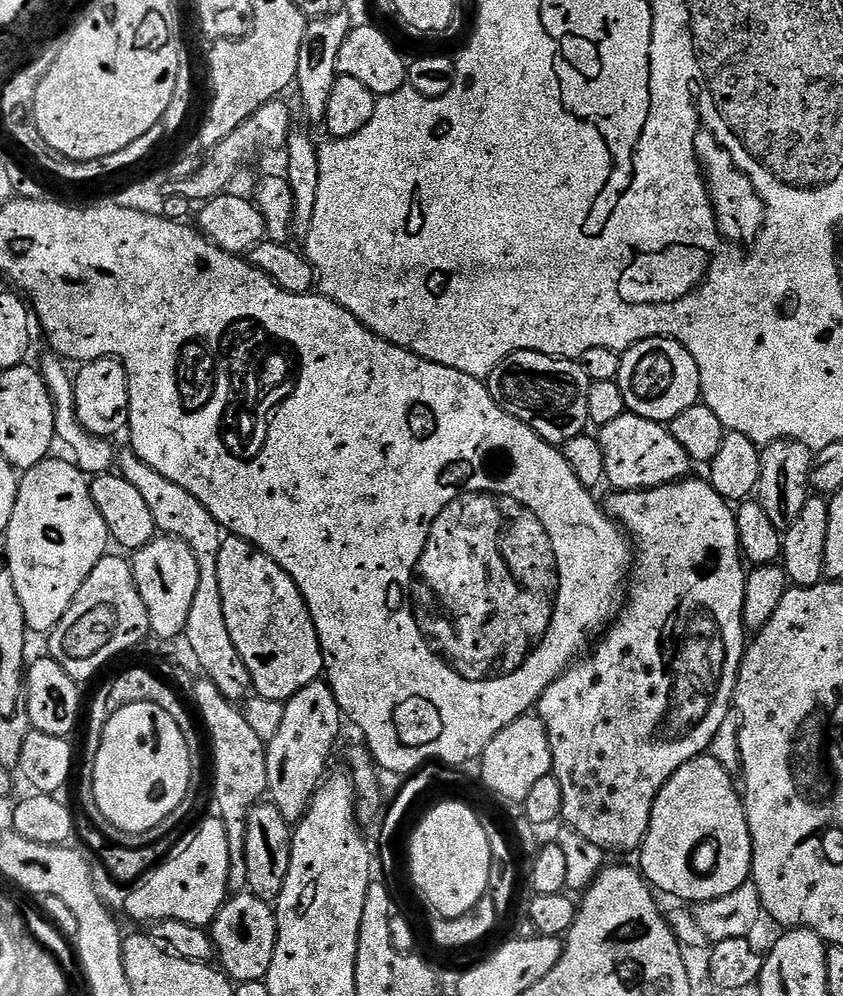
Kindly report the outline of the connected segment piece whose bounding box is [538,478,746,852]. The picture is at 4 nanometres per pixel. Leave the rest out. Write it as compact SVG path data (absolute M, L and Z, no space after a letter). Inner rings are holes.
M692 479L675 480L674 483L666 486L647 488L637 492L616 490L611 493L613 496L609 498L608 504L606 503L607 515L611 516L629 537L634 538L634 563L630 568L630 583L626 588L627 599L629 596L632 601L629 604L627 601L621 607L618 615L608 625L603 635L595 641L595 644L597 643L596 653L589 660L584 660L585 658L577 659L540 696L538 715L540 721L546 726L546 734L550 742L550 754L552 755L551 775L556 776L562 786L563 823L578 834L582 834L582 838L590 838L590 842L594 842L605 850L613 848L616 852L628 852L631 848L632 851L639 849L640 845L644 843L644 836L650 826L652 804L662 790L662 786L666 786L668 779L683 764L690 762L696 756L705 755L711 749L714 734L718 734L722 722L734 708L736 679L740 673L740 663L744 661L746 651L746 639L744 640L744 635L746 635L744 627L746 564L740 551L740 535L738 534L733 505L729 501L723 500L712 489L712 485L707 479ZM668 680L670 680L670 688L674 688L674 694L676 694L676 688L678 688L678 704L682 708L680 712L682 712L684 722L694 722L692 730L696 730L696 734L692 734L690 740L678 742L674 746L664 744L664 742L658 740L658 718L660 718L660 714L664 712L664 706L666 706Z

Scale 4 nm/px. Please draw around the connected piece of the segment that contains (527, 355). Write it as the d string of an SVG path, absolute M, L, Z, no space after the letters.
M512 352L510 358L503 360L486 377L486 383L494 402L498 402L498 406L502 406L506 414L533 428L547 444L563 446L570 442L570 438L585 435L589 427L586 401L590 399L592 381L586 378L586 374L575 360L561 360L558 356L547 356L541 352Z

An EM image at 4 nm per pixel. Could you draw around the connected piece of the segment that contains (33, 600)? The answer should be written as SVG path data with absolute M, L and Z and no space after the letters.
M49 458L38 462L38 466L27 469L16 485L14 514L8 523L6 539L8 569L14 590L18 594L18 602L22 606L25 629L29 633L51 634L58 622L62 622L62 614L70 610L74 594L82 590L82 582L90 578L90 570L94 570L94 566L98 566L100 559L109 551L108 527L102 514L98 514L98 506L94 506L89 477L68 458Z

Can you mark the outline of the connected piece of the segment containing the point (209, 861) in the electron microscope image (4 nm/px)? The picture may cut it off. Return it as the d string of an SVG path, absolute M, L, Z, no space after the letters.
M218 818L204 820L193 832L182 835L176 841L176 847L171 856L160 861L151 868L141 880L127 889L128 897L124 900L124 908L132 920L177 920L193 924L199 928L208 928L216 919L220 909L229 899L228 879L230 878L230 842L226 838L226 826Z

